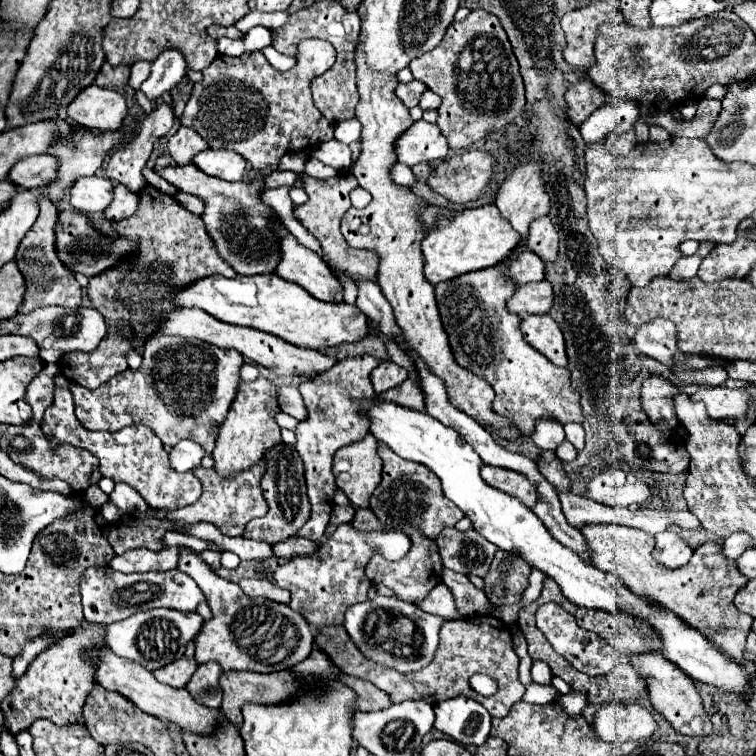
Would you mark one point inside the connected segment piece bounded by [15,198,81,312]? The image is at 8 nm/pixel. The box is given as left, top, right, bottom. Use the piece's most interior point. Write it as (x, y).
(49, 283)

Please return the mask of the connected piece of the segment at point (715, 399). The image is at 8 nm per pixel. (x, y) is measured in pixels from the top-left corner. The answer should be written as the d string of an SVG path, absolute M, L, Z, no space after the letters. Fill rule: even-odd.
M727 386L703 388L693 392L691 398L695 402L701 400L707 408L707 414L717 420L745 416L751 406L751 396L747 394L747 388L727 388Z

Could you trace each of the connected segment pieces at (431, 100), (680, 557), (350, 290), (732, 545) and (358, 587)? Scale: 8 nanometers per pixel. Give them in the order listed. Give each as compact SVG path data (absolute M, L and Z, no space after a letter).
M425 90L425 94L421 96L421 102L419 102L419 106L423 108L423 110L427 110L427 108L437 108L441 104L441 98L433 92L433 90Z
M665 530L661 534L655 536L657 544L655 544L655 550L653 550L653 556L657 558L657 562L661 562L663 566L669 566L669 568L679 568L683 564L689 562L693 550L691 546L681 540L675 532L671 530Z
M336 270L333 271L335 272L338 280L341 282L343 286L344 301L348 304L355 305L358 293L358 289L355 283L348 276L345 276L345 274L341 274L341 272L337 272Z
M735 532L733 536L729 536L725 542L723 542L723 552L725 552L725 556L729 556L729 558L739 558L747 548L751 546L751 542L749 542L749 536L745 536L743 532Z
M341 524L315 554L291 558L275 570L273 578L277 586L291 592L289 608L299 612L309 622L309 626L341 626L345 620L345 612L353 604L367 600L371 580L365 576L365 566L369 558L375 551L379 551L387 560L400 560L409 550L409 546L411 540L397 530L361 534L351 524Z

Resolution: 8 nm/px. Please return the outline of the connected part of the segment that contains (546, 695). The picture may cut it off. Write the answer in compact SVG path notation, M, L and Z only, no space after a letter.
M529 684L527 690L525 690L525 696L527 696L527 702L529 702L529 704L547 704L547 702L557 700L559 692L557 692L553 686Z

